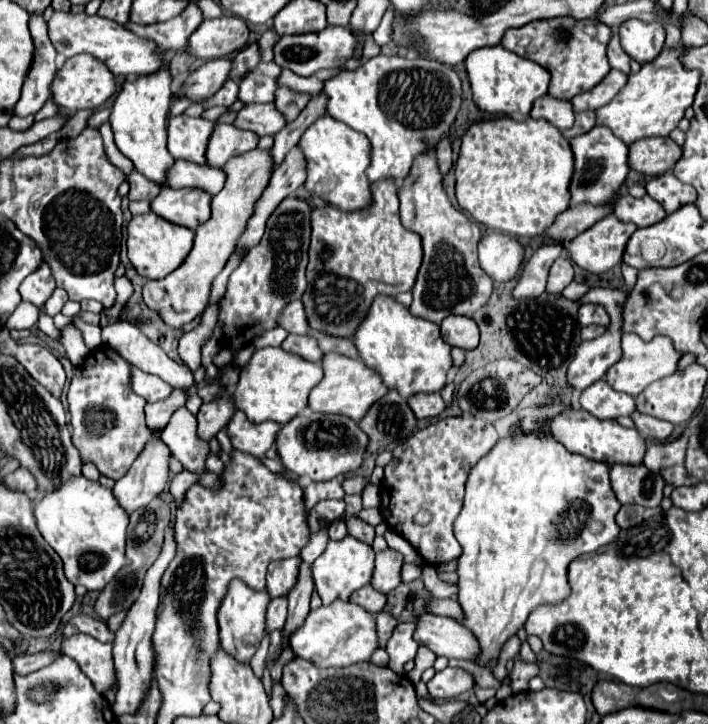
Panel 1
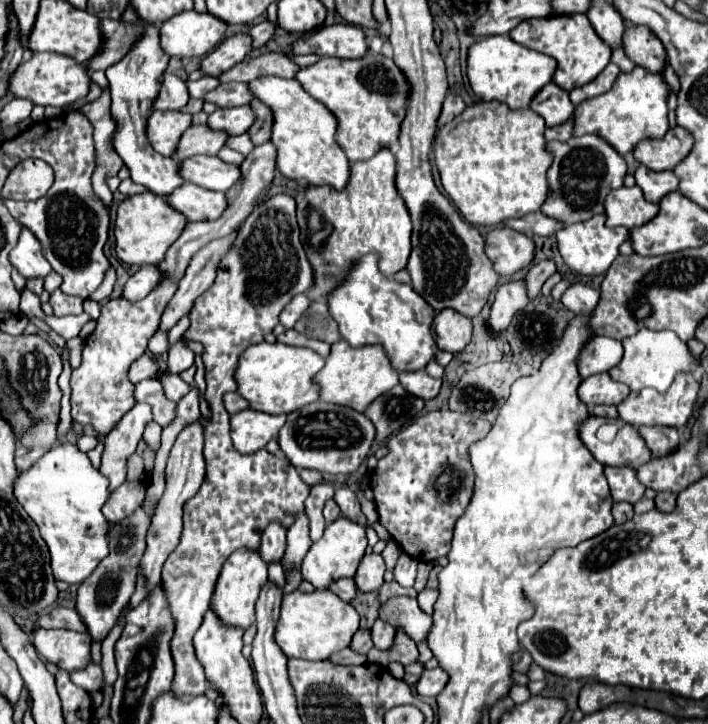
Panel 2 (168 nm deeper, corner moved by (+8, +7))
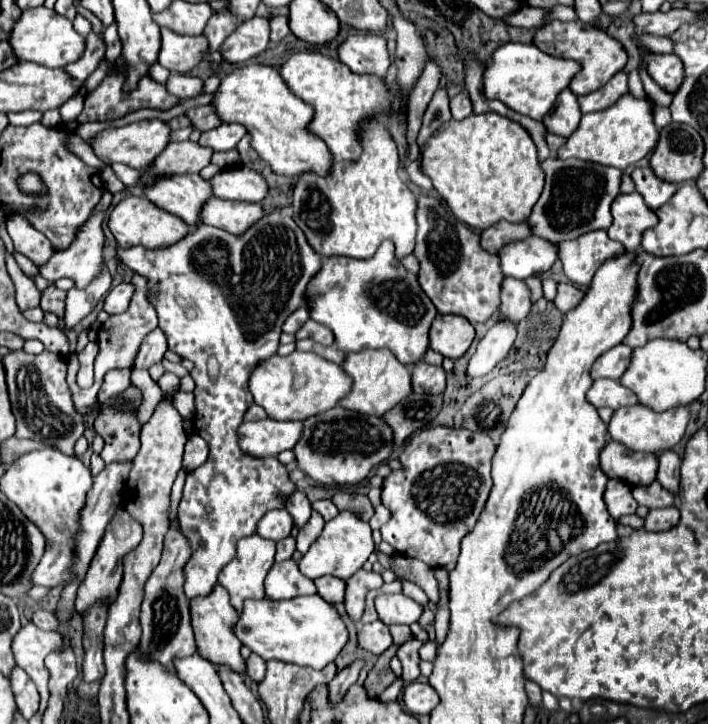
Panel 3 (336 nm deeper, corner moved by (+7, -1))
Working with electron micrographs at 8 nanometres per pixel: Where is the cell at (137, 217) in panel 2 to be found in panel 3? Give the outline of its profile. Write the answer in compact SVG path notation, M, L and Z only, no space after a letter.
M129 196L125 200L121 200L111 216L109 216L109 230L115 236L119 246L145 246L149 250L157 248L157 246L171 246L171 242L177 242L179 238L183 238L189 232L189 226L177 218L175 214L169 214L167 210L155 206L153 202L149 202L147 196Z

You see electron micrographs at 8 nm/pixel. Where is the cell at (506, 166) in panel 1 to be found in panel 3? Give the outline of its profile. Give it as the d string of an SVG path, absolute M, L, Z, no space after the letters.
M495 112L489 114L471 114L463 120L449 120L443 124L429 140L423 144L421 150L421 172L431 178L439 196L447 202L451 212L471 228L485 230L493 222L507 220L507 222L523 222L535 202L541 196L545 174L537 160L537 148L525 128L517 122L499 116Z

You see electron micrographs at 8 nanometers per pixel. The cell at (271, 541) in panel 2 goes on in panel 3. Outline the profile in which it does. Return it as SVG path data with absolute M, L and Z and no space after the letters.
M285 508L269 510L257 524L257 534L261 534L263 538L273 538L275 542L279 542L281 538L287 538L291 530L293 530L293 518Z

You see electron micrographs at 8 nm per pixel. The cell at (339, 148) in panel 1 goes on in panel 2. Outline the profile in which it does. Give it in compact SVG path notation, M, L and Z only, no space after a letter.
M266 76L250 82L254 98L264 100L274 112L272 142L278 148L278 170L290 180L302 180L308 186L332 186L334 190L344 190L350 178L350 162L340 144L336 142L338 120L336 116L316 102L308 92L302 90L300 82Z

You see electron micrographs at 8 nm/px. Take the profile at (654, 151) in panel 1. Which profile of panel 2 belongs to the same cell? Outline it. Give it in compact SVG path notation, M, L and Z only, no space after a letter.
M676 126L666 132L664 138L642 140L634 148L634 158L652 170L672 170L688 150L692 148L692 136Z

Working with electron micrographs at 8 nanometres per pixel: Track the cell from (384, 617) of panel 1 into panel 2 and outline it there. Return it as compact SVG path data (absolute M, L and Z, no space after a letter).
M360 628L356 634L354 634L354 638L352 638L352 648L356 650L356 652L362 652L362 654L366 654L370 648L372 648L374 644L372 644L372 636L370 636L370 630L366 628Z

